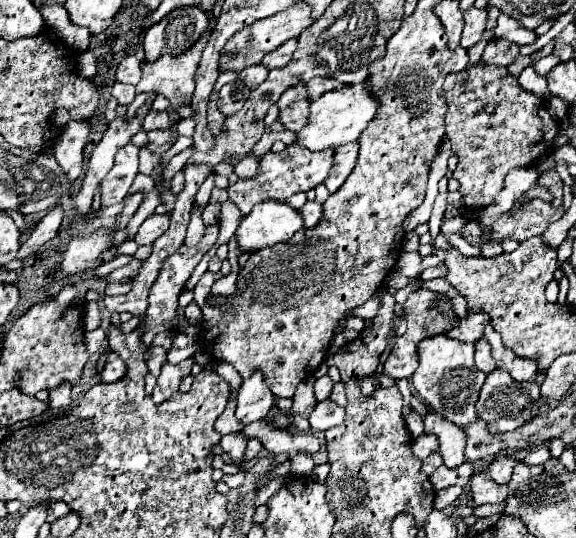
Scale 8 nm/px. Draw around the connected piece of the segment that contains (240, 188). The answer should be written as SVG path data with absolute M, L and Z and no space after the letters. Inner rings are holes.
M298 145L287 146L286 149L279 153L274 153L271 150L266 152L262 156L262 164L260 164L258 156L248 154L234 166L234 174L240 180L228 188L228 200L232 204L236 204L240 208L240 212L246 216L246 214L250 214L252 206L258 204L258 202L286 200L288 196L292 196L296 192L308 192L308 190L316 188L328 176L332 160L334 160L334 150L308 152L308 149ZM258 168L260 168L260 174L258 174Z

